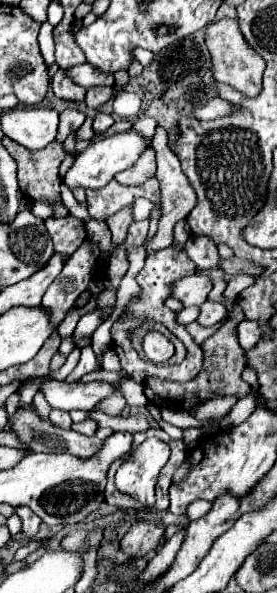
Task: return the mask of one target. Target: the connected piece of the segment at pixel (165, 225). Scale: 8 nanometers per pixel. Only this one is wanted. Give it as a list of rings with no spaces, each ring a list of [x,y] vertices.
[[[156,128],[156,134],[154,134],[154,140],[152,140],[152,148],[156,150],[156,164],[158,164],[158,170],[156,170],[156,178],[160,182],[160,188],[162,188],[162,218],[160,218],[160,224],[158,224],[158,232],[154,238],[150,238],[146,242],[146,258],[152,256],[152,252],[158,252],[162,248],[168,248],[172,242],[174,242],[174,234],[172,234],[172,228],[178,220],[186,218],[190,214],[190,210],[194,208],[196,204],[196,194],[192,190],[192,186],[188,184],[188,178],[182,174],[182,168],[180,168],[180,160],[178,156],[168,148],[168,134],[164,128]]]

